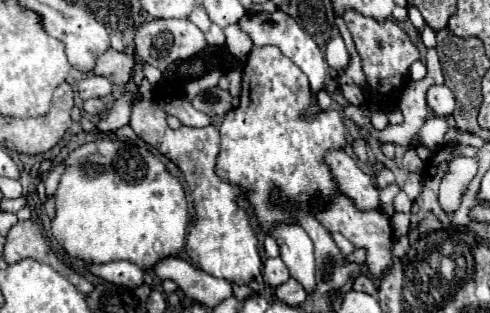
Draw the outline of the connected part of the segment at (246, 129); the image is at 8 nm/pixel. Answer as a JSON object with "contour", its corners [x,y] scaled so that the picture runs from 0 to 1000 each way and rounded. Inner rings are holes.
{"contour":[[[518,147],[506,198],[498,211],[498,236],[494,236],[494,294],[490,294],[490,332],[486,345],[478,345],[473,358],[465,358],[453,383],[449,403],[449,492],[441,511],[441,556],[469,581],[469,588],[486,588],[498,594],[498,620],[506,633],[506,645],[518,665],[518,684],[531,709],[531,728],[539,735],[539,792],[547,818],[567,818],[571,792],[563,780],[563,760],[551,748],[551,735],[563,716],[596,716],[604,709],[600,684],[588,671],[588,658],[596,665],[633,665],[633,677],[641,684],[641,696],[678,748],[678,741],[694,741],[698,754],[706,754],[722,792],[747,792],[747,843],[759,882],[776,888],[800,843],[800,773],[804,773],[804,741],[796,728],[796,696],[776,677],[776,671],[759,671],[759,677],[739,677],[722,658],[722,645],[694,613],[690,588],[678,569],[673,530],[661,518],[661,492],[665,479],[694,479],[710,460],[710,409],[702,396],[702,371],[690,351],[657,351],[649,364],[629,364],[633,339],[641,332],[641,300],[633,288],[629,268],[629,243],[580,173],[559,173],[563,160],[555,147]],[[555,607],[567,607],[567,620],[576,626],[576,658],[555,645]]]}

